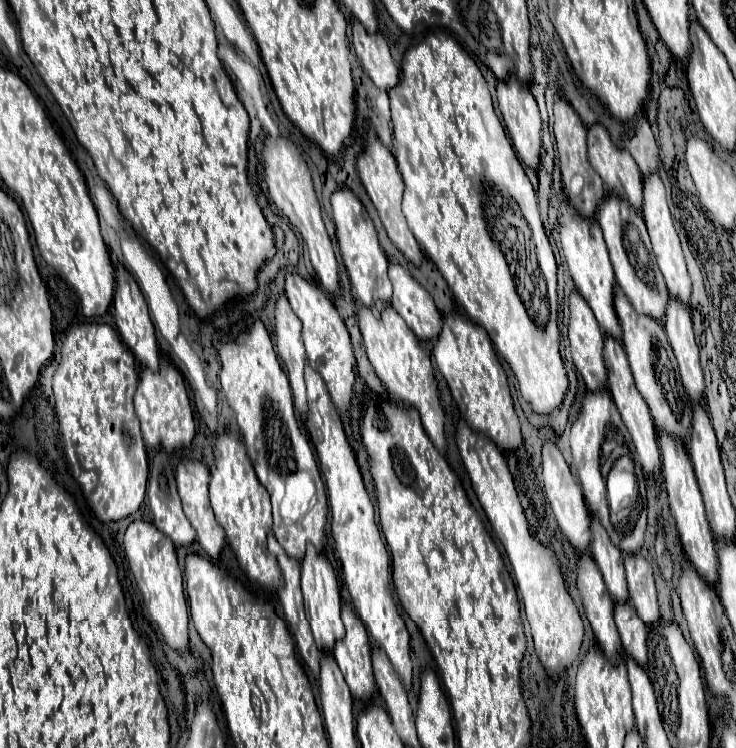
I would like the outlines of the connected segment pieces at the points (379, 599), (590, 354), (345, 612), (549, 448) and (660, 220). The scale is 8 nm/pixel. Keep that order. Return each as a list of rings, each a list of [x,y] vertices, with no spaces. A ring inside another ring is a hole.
[[[306,365],[306,387],[308,387],[308,415],[306,429],[316,447],[320,471],[328,489],[328,505],[332,511],[332,537],[336,541],[336,551],[342,561],[342,573],[346,587],[352,595],[354,609],[364,621],[368,633],[376,643],[386,651],[394,669],[402,677],[404,687],[412,685],[412,661],[410,661],[410,635],[398,613],[390,591],[390,555],[382,541],[382,535],[376,525],[374,505],[364,489],[364,481],[354,457],[354,451],[346,439],[340,415],[330,399],[330,393],[320,377],[320,373]]]
[[[578,291],[570,293],[570,323],[568,323],[570,353],[578,373],[584,377],[590,391],[606,387],[606,367],[602,359],[604,335],[594,313]]]
[[[346,603],[342,605],[342,621],[346,625],[346,637],[336,643],[334,657],[352,691],[352,697],[368,699],[376,691],[370,663],[368,633],[352,607]]]
[[[546,441],[542,447],[542,469],[544,469],[544,473],[542,473],[544,475],[544,491],[550,501],[552,511],[556,515],[556,521],[560,525],[560,531],[564,533],[564,537],[570,541],[570,545],[574,549],[586,551],[590,545],[590,513],[584,503],[582,487],[570,473],[570,467],[568,467],[566,459],[562,457],[558,445],[552,441]]]
[[[654,171],[644,179],[644,205],[642,205],[642,217],[646,221],[648,233],[650,233],[650,241],[652,241],[652,251],[656,255],[658,267],[666,279],[670,297],[680,299],[682,303],[690,303],[690,277],[686,271],[686,263],[684,263],[684,255],[682,255],[682,247],[680,247],[680,239],[678,233],[674,229],[674,221],[668,209],[668,201],[666,201],[666,189],[664,183],[660,179],[660,175]]]

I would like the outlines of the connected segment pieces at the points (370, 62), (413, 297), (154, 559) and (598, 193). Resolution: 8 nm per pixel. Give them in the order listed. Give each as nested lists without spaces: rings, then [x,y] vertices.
[[[352,21],[352,45],[362,61],[364,71],[380,89],[390,89],[398,83],[398,67],[390,55],[384,37],[370,37],[360,21]]]
[[[390,263],[390,281],[394,285],[392,307],[408,323],[418,339],[434,339],[442,329],[442,315],[428,291],[400,265]]]
[[[132,521],[124,535],[124,551],[126,551],[130,571],[134,573],[138,589],[142,591],[142,597],[150,611],[150,617],[158,623],[166,643],[176,651],[186,651],[188,649],[188,603],[184,597],[182,571],[178,567],[174,543],[170,543],[170,539],[166,539],[166,535],[162,535],[162,531],[158,531],[152,523]]]
[[[558,97],[554,103],[554,135],[558,143],[558,155],[560,155],[560,169],[562,169],[562,181],[564,181],[564,191],[570,197],[570,203],[582,213],[582,217],[594,217],[598,203],[604,197],[602,189],[602,179],[594,173],[594,169],[588,163],[586,155],[586,125],[574,111],[574,107]]]

